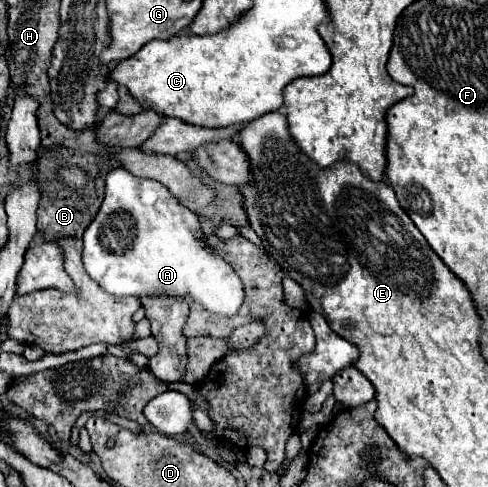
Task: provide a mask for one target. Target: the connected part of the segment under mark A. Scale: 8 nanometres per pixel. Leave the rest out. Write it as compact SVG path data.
M123 169L109 171L105 177L105 199L97 217L83 233L83 263L91 279L95 279L107 293L115 297L173 297L181 301L199 303L213 315L237 315L245 291L243 281L227 259L215 255L207 237L201 231L201 221L187 207L183 207L165 185L153 179L129 175Z

